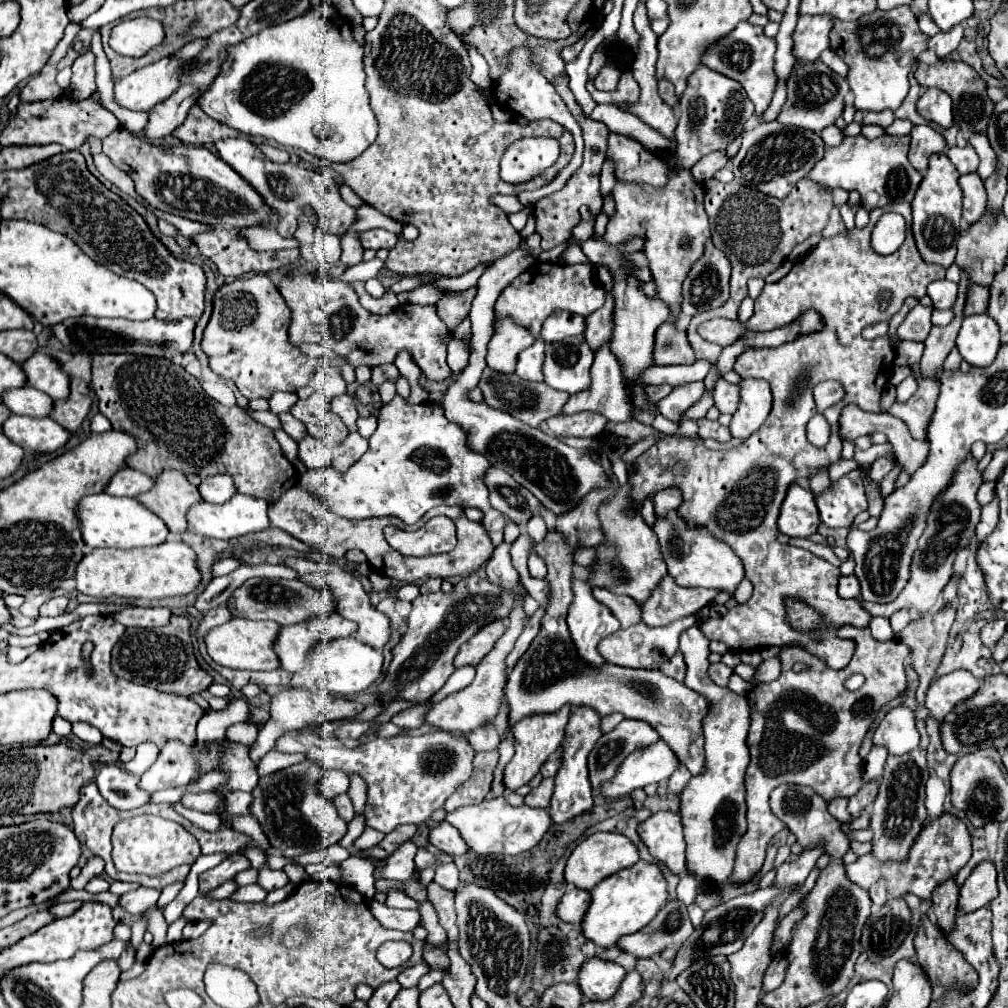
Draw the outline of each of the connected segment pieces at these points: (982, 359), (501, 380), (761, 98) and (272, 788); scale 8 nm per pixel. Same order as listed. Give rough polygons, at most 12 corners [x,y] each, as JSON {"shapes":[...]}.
{"shapes":[[[989,314],[967,316],[957,348],[971,366],[989,366],[999,326]],[[483,370],[489,406],[539,426],[569,394],[517,374]],[[741,22],[711,44],[703,64],[771,104],[775,38]],[[305,760],[259,778],[251,812],[287,858],[347,832]]]}

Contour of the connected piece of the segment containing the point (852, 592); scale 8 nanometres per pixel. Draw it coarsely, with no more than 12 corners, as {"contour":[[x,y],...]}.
{"contour":[[839,578],[841,598],[859,598],[859,580]]}

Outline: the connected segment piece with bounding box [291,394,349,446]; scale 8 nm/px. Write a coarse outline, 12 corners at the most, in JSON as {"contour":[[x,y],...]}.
{"contour":[[321,394],[297,400],[291,414],[327,446],[349,434]]}

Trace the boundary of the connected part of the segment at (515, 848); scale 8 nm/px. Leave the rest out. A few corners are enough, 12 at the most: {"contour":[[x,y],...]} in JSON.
{"contour":[[503,796],[445,820],[477,854],[521,854],[551,826],[547,810]]}

